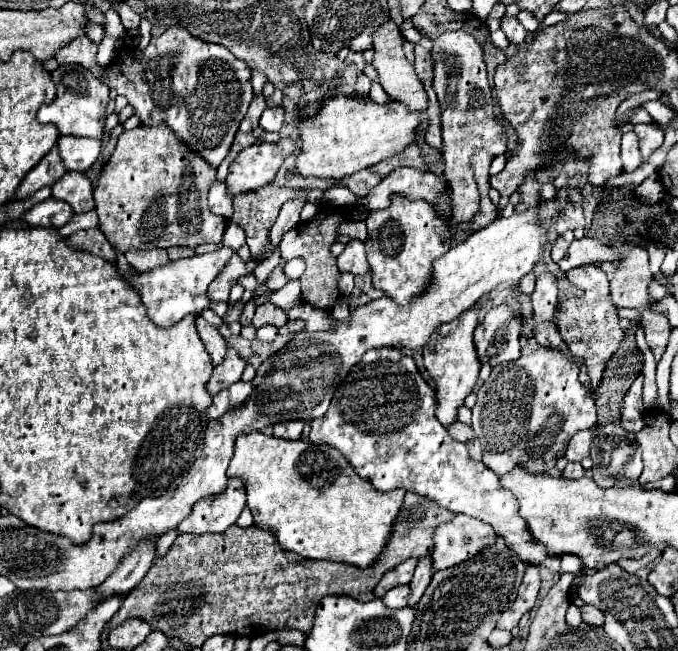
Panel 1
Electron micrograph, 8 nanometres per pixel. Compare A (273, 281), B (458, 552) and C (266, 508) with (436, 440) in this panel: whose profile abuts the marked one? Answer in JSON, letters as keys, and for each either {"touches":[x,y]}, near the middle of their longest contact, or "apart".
{"A":"apart","B":{"touches":[481,521]},"C":{"touches":[354,469]}}

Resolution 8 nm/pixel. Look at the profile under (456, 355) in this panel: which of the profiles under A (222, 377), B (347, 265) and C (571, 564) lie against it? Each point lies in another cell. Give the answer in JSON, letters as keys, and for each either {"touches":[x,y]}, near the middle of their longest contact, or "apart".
{"A":"apart","B":"apart","C":"apart"}

